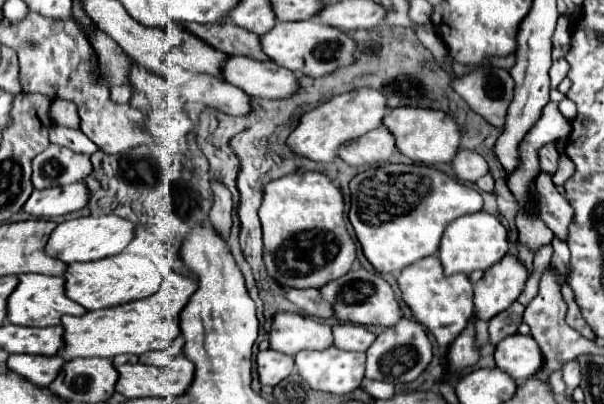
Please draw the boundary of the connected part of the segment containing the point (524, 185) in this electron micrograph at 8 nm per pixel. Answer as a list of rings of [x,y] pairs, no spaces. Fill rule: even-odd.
[[[549,101],[547,107],[543,109],[541,119],[535,123],[535,127],[527,133],[527,137],[519,145],[521,167],[509,179],[509,189],[511,189],[511,193],[513,193],[513,197],[517,199],[519,205],[527,205],[527,201],[531,201],[531,199],[527,199],[527,189],[529,189],[529,183],[539,173],[537,151],[543,145],[551,143],[551,141],[557,141],[561,137],[567,137],[569,131],[571,131],[571,125],[559,113],[557,103]]]

